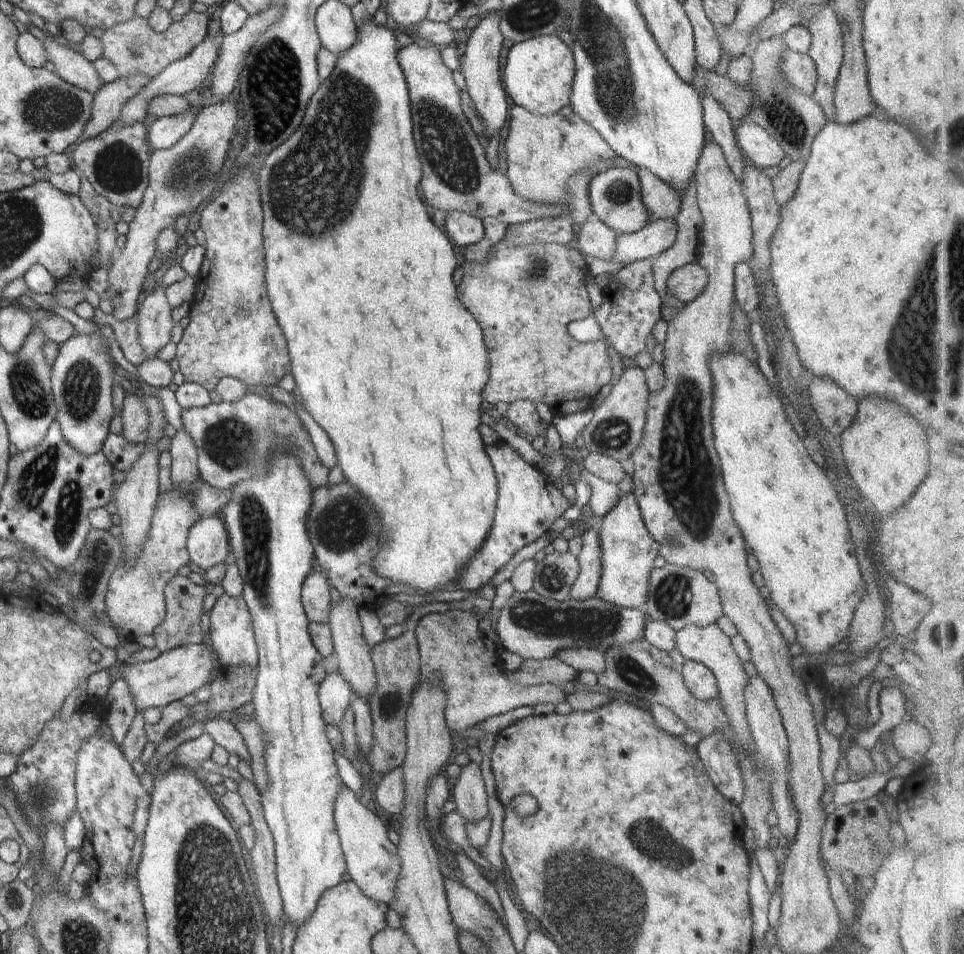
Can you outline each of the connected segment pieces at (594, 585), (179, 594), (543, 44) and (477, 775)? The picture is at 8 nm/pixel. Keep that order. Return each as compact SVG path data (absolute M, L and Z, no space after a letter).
M598 529L586 530L582 534L582 550L577 556L579 573L572 583L569 595L577 601L585 601L595 596L600 582L602 563Z
M178 574L165 586L166 616L153 632L156 647L161 653L188 643L202 643L200 617L203 614L202 600L206 595L205 587L194 584L188 577L181 577Z
M540 35L510 48L504 66L505 91L514 104L536 115L548 116L569 105L575 75L575 60L571 49L557 36Z
M470 761L461 768L452 800L456 810L471 821L483 819L488 814L486 788L480 771L480 764Z

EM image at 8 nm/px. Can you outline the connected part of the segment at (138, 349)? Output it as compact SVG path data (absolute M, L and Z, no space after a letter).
M132 317L125 321L110 319L109 322L126 360L136 367L142 364L147 358L139 339L136 318Z

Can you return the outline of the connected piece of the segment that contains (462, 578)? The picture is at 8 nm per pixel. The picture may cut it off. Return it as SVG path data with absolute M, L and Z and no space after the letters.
M508 443L485 444L485 451L497 478L495 515L479 551L461 568L459 578L455 578L453 587L456 590L473 592L486 586L517 550L544 536L554 521L572 506L542 470L530 466Z

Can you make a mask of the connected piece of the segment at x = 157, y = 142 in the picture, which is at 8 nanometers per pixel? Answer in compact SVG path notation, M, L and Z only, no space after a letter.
M188 107L182 114L154 120L147 128L149 145L156 151L174 146L190 130L197 114L197 107Z

